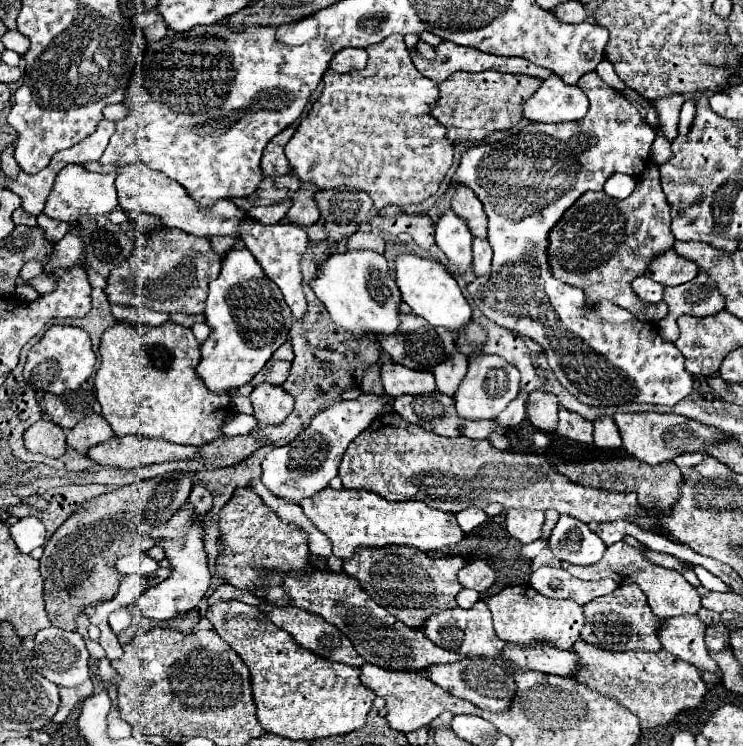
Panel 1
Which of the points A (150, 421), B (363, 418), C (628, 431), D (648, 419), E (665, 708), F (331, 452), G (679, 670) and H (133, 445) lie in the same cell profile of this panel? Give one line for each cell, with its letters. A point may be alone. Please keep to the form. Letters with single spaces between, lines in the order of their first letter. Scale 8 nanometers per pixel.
A
B F
C D
E G
H

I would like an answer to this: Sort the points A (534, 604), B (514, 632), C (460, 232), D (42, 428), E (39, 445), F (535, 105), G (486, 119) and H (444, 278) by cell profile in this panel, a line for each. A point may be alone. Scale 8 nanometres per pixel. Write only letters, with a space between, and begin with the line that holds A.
A B
C
D E
F
G
H

